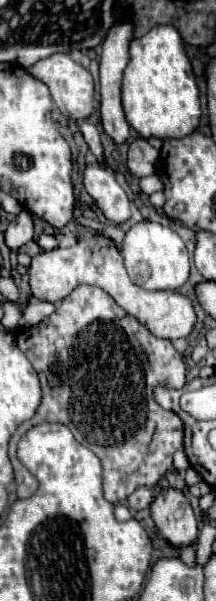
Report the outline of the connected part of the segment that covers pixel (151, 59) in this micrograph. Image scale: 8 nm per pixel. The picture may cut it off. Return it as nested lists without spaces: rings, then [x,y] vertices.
[[[156,25],[152,27],[142,39],[134,39],[130,43],[130,61],[124,69],[122,79],[122,107],[126,113],[128,123],[144,137],[158,137],[158,139],[182,139],[196,131],[200,123],[200,99],[198,99],[198,87],[192,75],[190,61],[186,57],[182,39],[178,31],[172,25]]]

